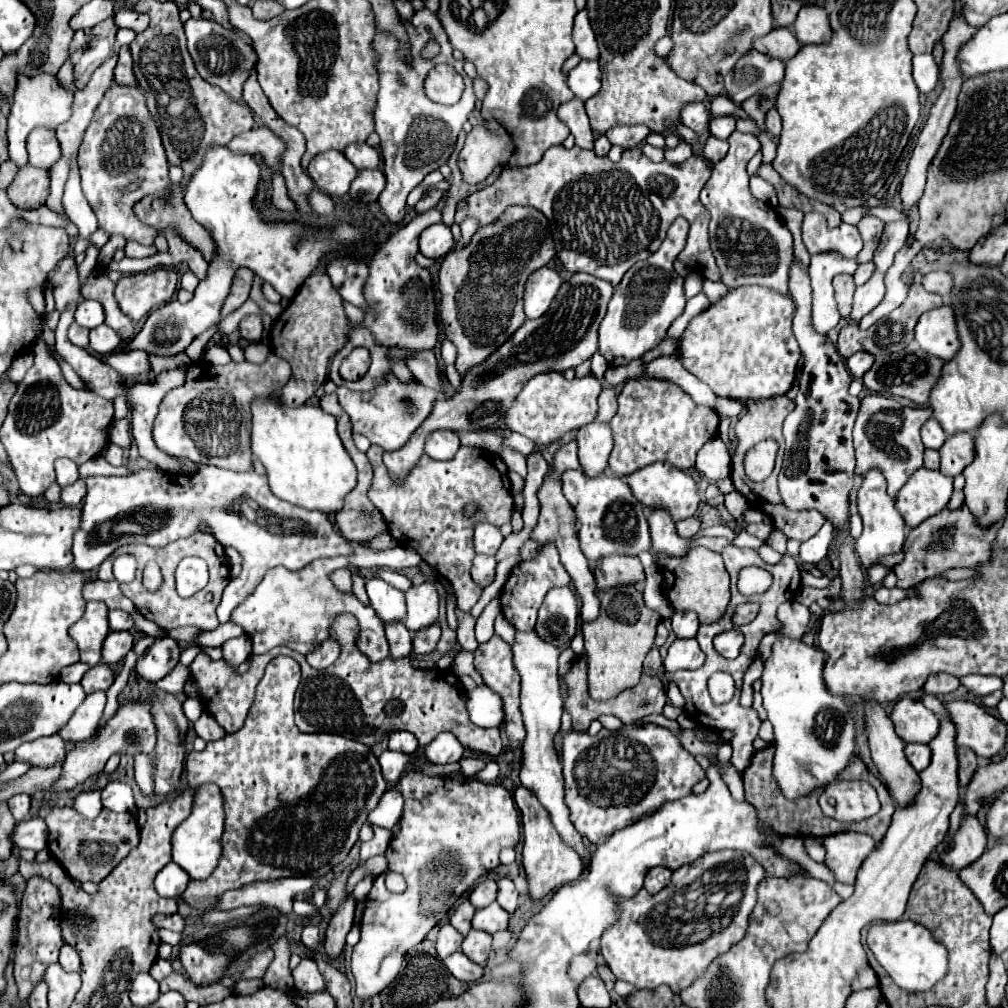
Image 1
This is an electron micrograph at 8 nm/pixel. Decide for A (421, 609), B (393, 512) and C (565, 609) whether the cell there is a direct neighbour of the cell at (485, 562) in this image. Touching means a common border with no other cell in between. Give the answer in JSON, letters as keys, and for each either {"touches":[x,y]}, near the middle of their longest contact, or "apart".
{"A":"apart","B":{"touches":[470,573]},"C":"apart"}

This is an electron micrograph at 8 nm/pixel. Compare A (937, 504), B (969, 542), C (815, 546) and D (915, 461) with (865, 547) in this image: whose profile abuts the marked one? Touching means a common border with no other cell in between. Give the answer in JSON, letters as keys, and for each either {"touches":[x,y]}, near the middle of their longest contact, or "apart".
{"A":{"touches":[900,514]},"B":{"touches":[905,539]},"C":"apart","D":{"touches":[885,481]}}

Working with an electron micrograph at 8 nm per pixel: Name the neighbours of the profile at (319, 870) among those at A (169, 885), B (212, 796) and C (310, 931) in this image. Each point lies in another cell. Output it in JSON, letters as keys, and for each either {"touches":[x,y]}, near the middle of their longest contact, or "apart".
{"A":{"touches":[184,889]},"B":{"touches":[223,827]},"C":"apart"}

